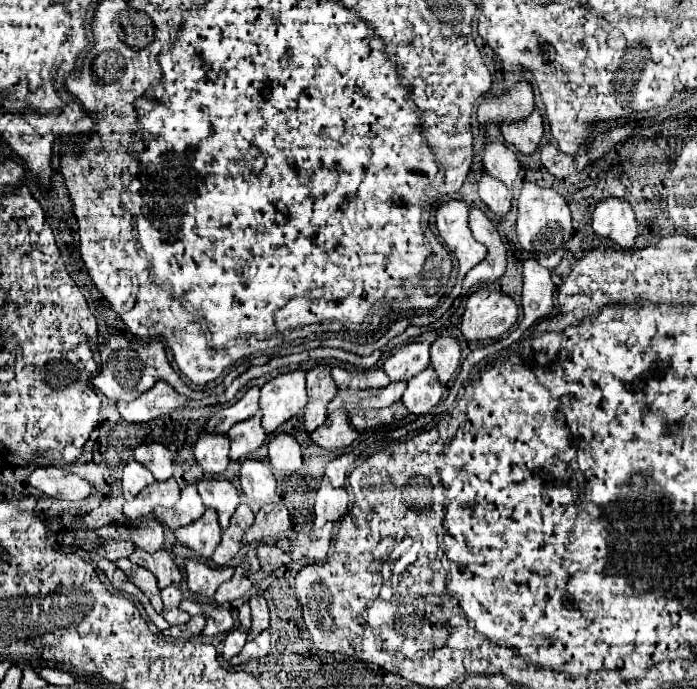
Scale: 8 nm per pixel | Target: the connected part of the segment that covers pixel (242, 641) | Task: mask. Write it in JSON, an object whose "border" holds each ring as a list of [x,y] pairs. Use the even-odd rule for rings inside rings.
{"border":[[[234,629],[232,633],[228,633],[228,637],[224,639],[224,647],[222,647],[222,657],[224,661],[230,661],[236,653],[242,651],[242,647],[246,645],[246,633],[242,629]]]}

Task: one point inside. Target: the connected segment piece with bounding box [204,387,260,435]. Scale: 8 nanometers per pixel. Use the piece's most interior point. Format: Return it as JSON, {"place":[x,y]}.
{"place":[244,409]}

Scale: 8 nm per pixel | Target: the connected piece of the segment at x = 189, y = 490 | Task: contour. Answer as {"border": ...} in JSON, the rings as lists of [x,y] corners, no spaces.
{"border":[[[186,485],[182,489],[182,497],[180,497],[176,507],[172,507],[172,509],[158,507],[154,511],[154,515],[170,531],[176,531],[178,527],[184,527],[184,525],[200,519],[204,515],[204,511],[206,511],[206,507],[204,507],[198,491],[196,491],[196,485]]]}

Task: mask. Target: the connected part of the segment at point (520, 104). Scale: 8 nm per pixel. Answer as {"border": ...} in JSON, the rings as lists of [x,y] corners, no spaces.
{"border":[[[520,81],[514,89],[508,89],[498,99],[484,101],[478,109],[480,125],[502,125],[504,121],[516,121],[528,117],[536,109],[532,87],[526,81]]]}

